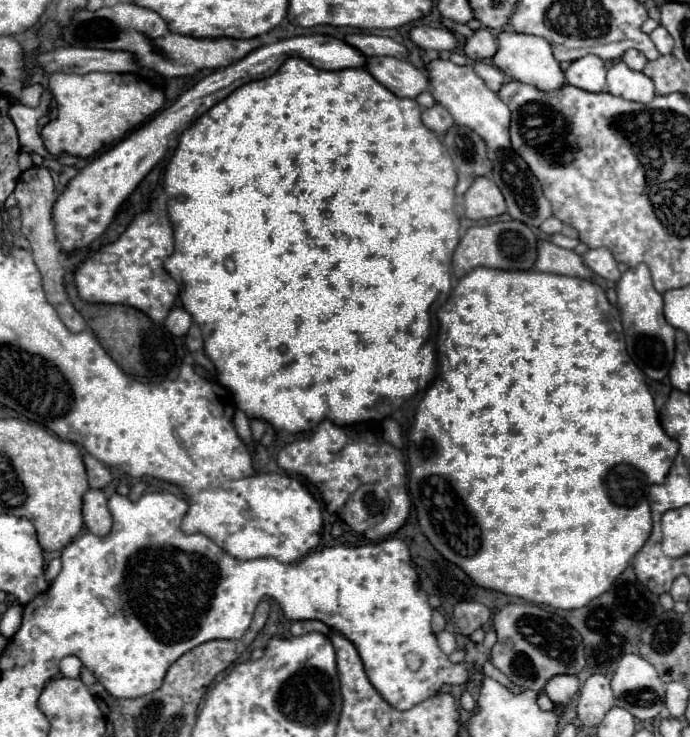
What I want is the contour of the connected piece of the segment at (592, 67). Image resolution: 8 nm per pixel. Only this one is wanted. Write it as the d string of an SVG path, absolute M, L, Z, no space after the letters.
M584 55L568 65L564 71L566 81L584 91L604 91L606 89L606 65L596 55Z

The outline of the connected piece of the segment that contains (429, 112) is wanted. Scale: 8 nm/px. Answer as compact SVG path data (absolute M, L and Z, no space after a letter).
M436 103L434 107L422 111L422 121L424 121L424 125L426 125L430 131L436 131L438 135L446 133L446 129L454 123L452 115L450 115L442 105L438 105L438 103Z

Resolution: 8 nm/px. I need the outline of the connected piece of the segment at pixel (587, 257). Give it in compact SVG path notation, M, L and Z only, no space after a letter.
M604 247L600 249L588 249L584 255L582 255L582 263L586 267L590 267L598 277L606 279L606 281L612 281L616 283L620 279L620 271L618 271L618 265L612 257L612 253Z

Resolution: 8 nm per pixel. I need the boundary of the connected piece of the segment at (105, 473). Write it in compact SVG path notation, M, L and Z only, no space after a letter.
M88 453L84 455L84 465L86 465L86 473L88 473L88 483L92 489L106 489L112 483L110 469L104 463L100 463L98 459L90 457Z

